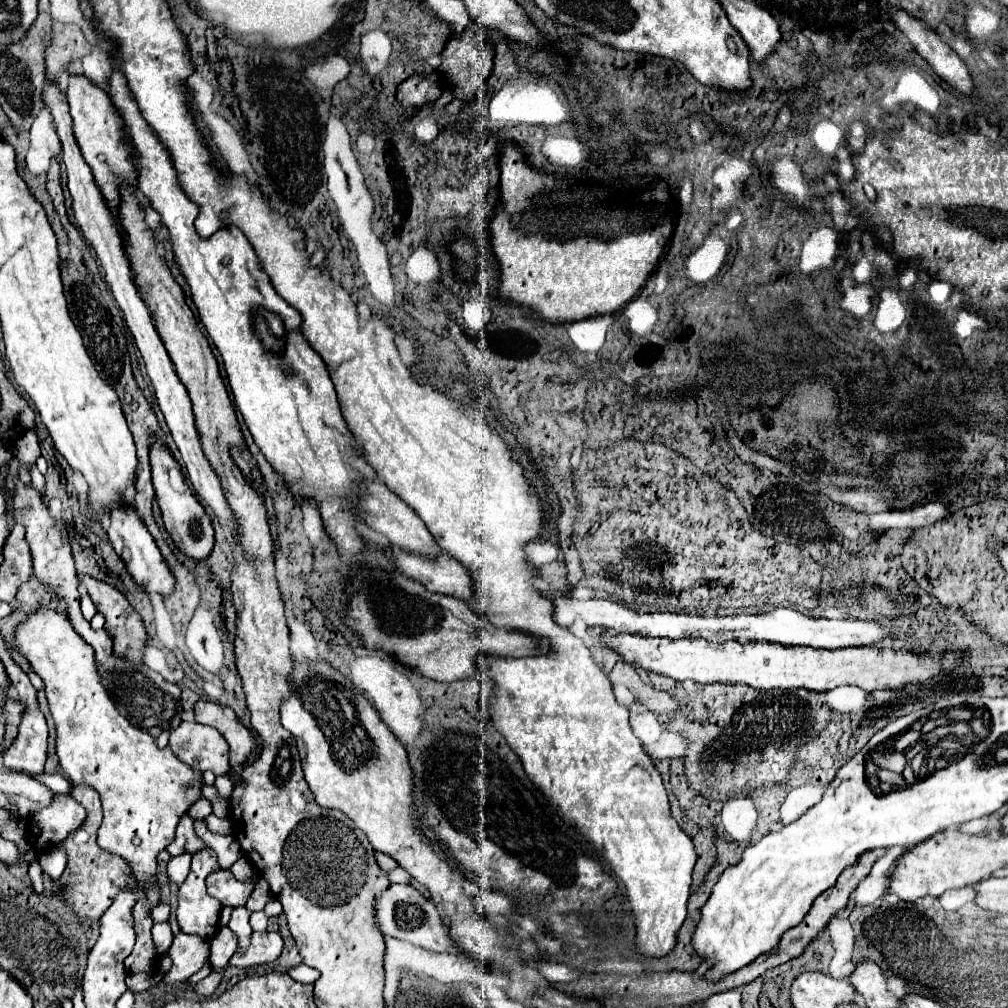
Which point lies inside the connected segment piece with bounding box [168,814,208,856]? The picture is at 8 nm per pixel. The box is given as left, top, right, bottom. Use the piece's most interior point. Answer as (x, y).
(186, 840)

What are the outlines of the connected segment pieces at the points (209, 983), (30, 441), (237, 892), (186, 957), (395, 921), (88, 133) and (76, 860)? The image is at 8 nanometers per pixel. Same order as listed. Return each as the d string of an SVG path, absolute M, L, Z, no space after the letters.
M212 972L212 976L204 978L204 980L196 986L196 992L200 992L200 994L212 994L212 992L216 990L218 982L220 982L220 974L218 974L218 972Z
M24 432L18 440L16 440L16 448L14 448L14 456L20 462L20 472L18 478L24 486L30 486L30 466L34 466L34 462L40 456L40 446L38 446L38 438L34 432Z
M218 870L206 878L206 886L214 898L228 900L228 906L236 908L238 904L246 904L254 882L240 882L232 876L230 870Z
M180 932L172 942L168 956L172 958L172 968L164 974L164 982L174 984L180 980L188 980L210 958L210 942L200 936Z
M390 884L380 896L376 896L374 914L380 932L386 936L406 940L430 952L458 952L448 936L448 928L442 924L442 918L436 912L436 906L408 884Z
M72 74L70 80L68 80L66 96L68 96L68 104L70 104L70 116L72 116L72 122L74 122L76 142L82 150L84 160L92 168L96 184L100 186L100 192L104 194L106 202L108 202L108 206L114 214L114 220L116 220L118 218L116 194L120 194L120 186L122 184L136 186L134 168L130 164L130 148L124 144L122 120L120 120L116 108L112 106L108 94L102 88L98 88L96 84L92 84L86 76Z
M80 786L80 788L72 790L72 796L76 802L80 802L86 808L86 820L76 832L72 832L66 840L62 840L60 844L54 846L54 848L60 848L66 852L68 866L58 880L52 880L52 888L54 888L54 894L60 896L70 906L78 924L82 924L84 928L98 928L100 918L110 908L116 894L120 890L128 888L136 880L136 876L124 858L110 854L96 844L96 830L102 820L100 794L94 788Z

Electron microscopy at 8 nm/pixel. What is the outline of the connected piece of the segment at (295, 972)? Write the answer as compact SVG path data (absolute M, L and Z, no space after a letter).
M303 963L295 968L291 968L288 973L294 980L304 984L314 984L320 977L318 970Z

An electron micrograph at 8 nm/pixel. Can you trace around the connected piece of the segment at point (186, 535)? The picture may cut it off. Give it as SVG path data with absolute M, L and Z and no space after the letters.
M160 438L152 440L150 466L152 466L152 484L154 484L154 490L156 490L158 506L162 510L164 528L168 530L170 538L174 540L174 544L178 546L178 550L182 554L186 554L186 556L190 556L194 560L204 560L212 552L212 546L214 546L212 520L206 514L204 506L196 500L196 496L192 496L192 490L184 482L180 464L176 462L172 452L168 450L168 446Z

